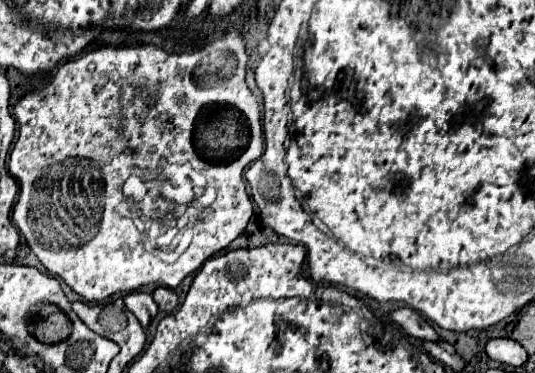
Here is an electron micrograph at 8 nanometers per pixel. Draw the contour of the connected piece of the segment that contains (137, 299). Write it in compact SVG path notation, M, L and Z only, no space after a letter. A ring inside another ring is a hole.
M130 292L124 296L124 304L140 320L140 324L144 328L150 324L150 320L158 312L158 306L156 306L152 294L148 294L148 292Z

